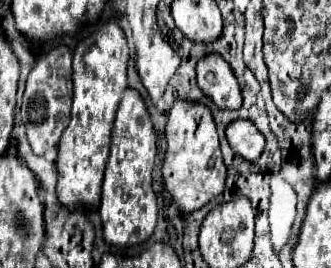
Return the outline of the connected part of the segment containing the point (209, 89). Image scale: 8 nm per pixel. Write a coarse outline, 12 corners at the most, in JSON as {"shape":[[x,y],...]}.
{"shape":[[217,55],[197,63],[197,85],[217,109],[239,111],[239,83]]}

